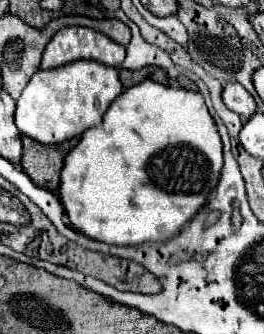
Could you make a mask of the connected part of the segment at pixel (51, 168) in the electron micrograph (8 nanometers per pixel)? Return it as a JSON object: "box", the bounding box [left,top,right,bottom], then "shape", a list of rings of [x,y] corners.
{"box":[23,137,77,193],"shape":[[[23,137],[23,171],[31,177],[35,185],[55,193],[59,189],[63,159],[77,143],[77,137],[61,145],[41,145],[29,137]]]}

